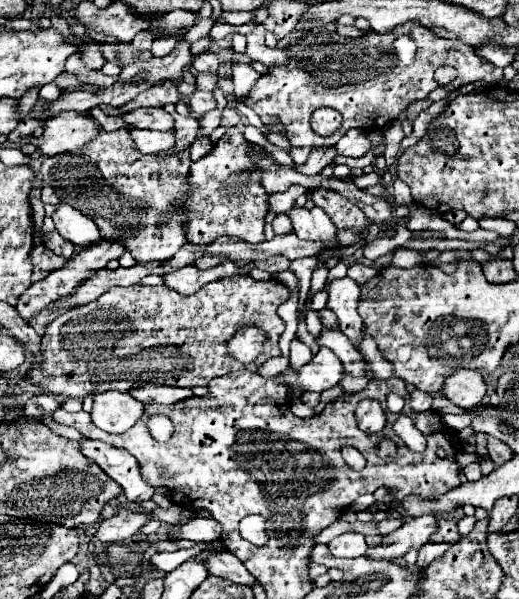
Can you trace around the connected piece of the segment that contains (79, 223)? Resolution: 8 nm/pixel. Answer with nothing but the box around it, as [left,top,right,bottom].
[52,204,102,248]

